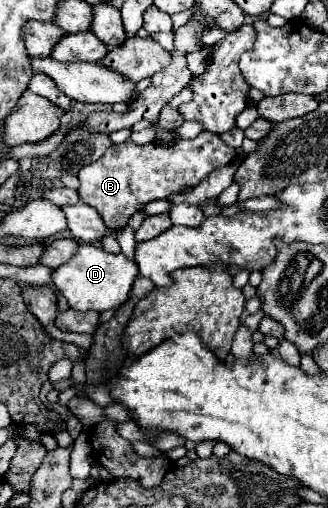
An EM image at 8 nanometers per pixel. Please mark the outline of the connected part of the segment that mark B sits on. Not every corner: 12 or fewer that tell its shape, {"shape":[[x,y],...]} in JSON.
{"shape":[[202,132],[112,144],[78,172],[82,202],[120,230],[148,202],[236,158]]}

